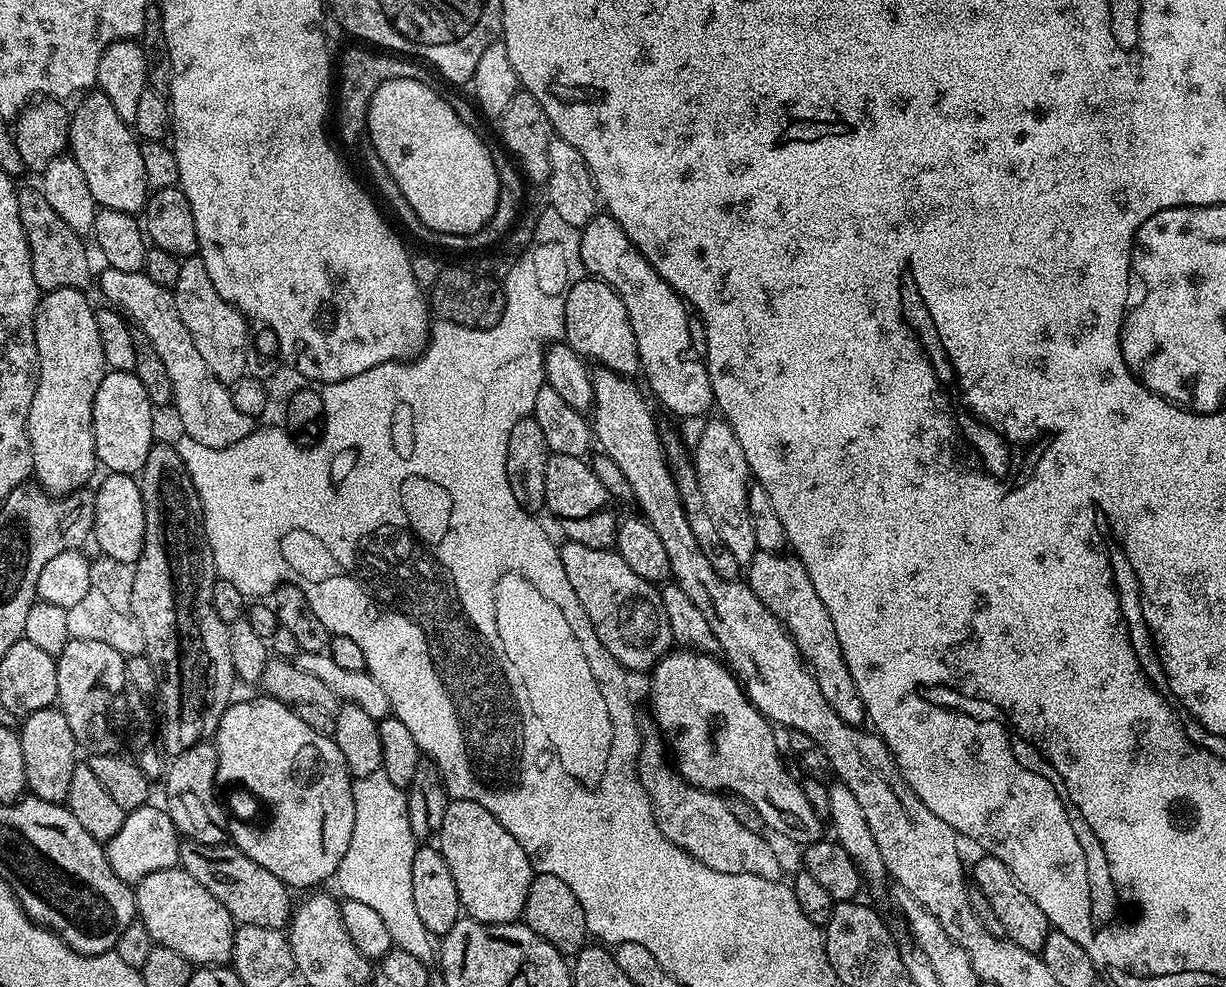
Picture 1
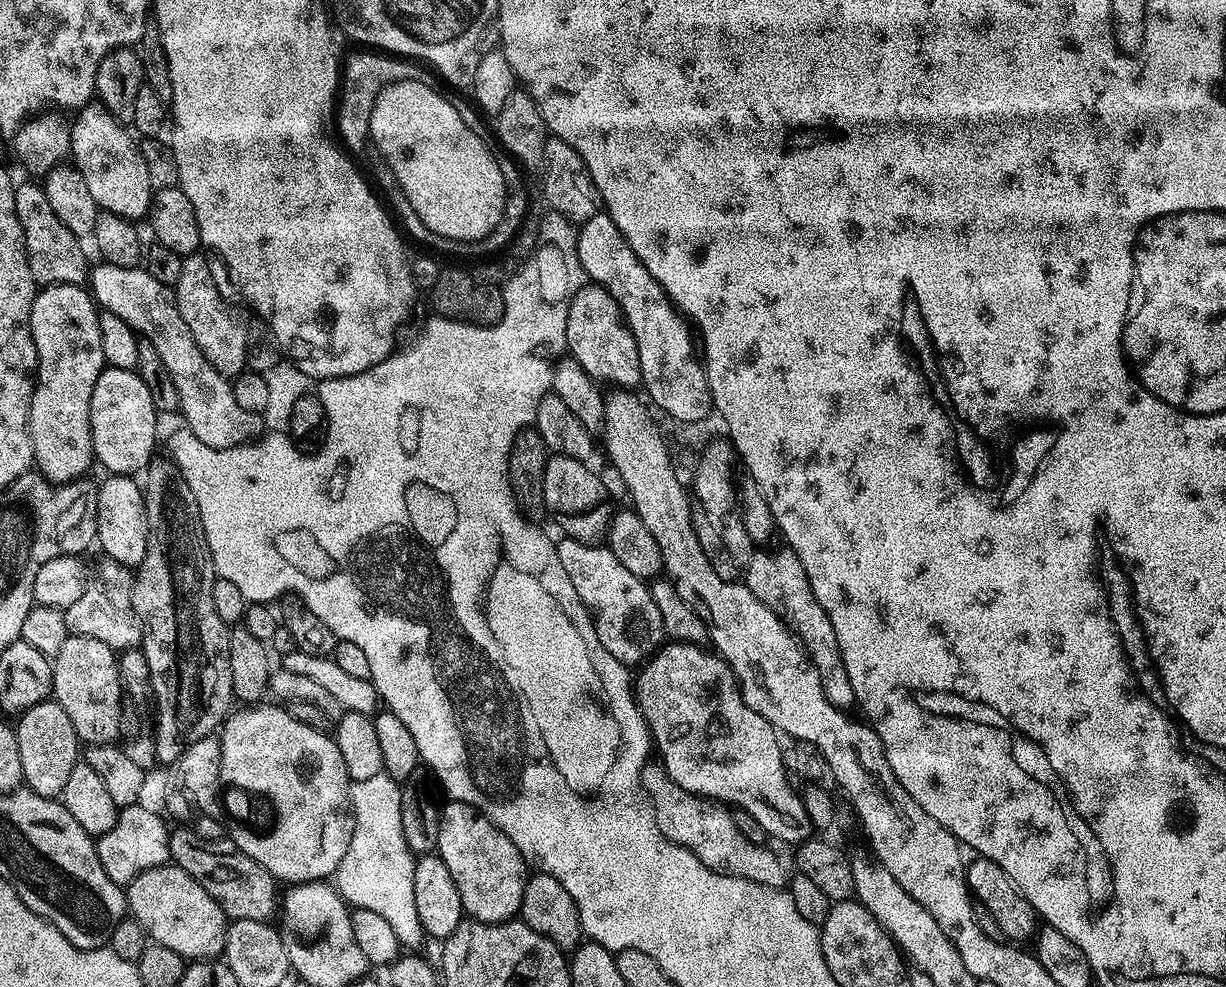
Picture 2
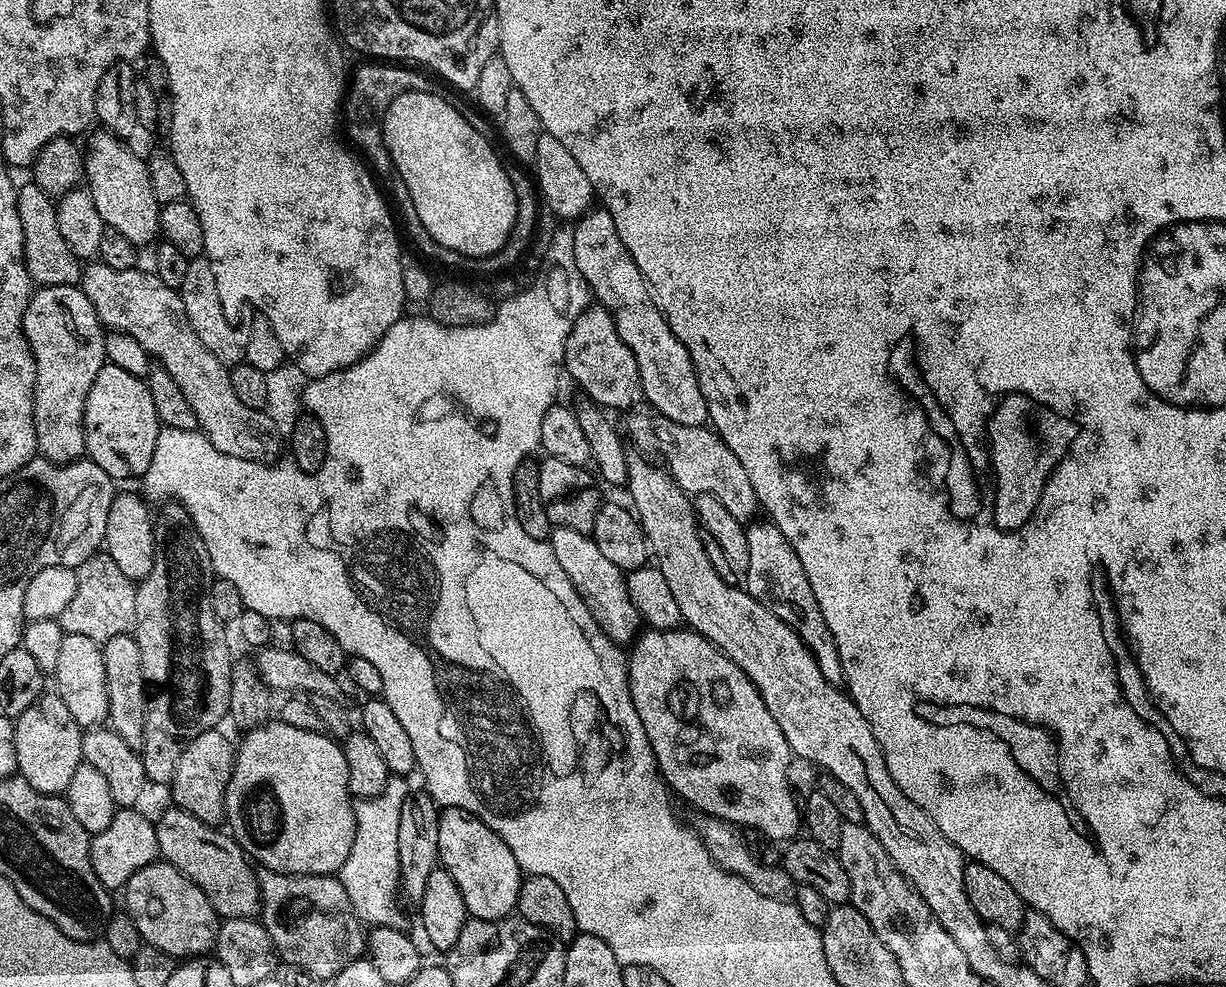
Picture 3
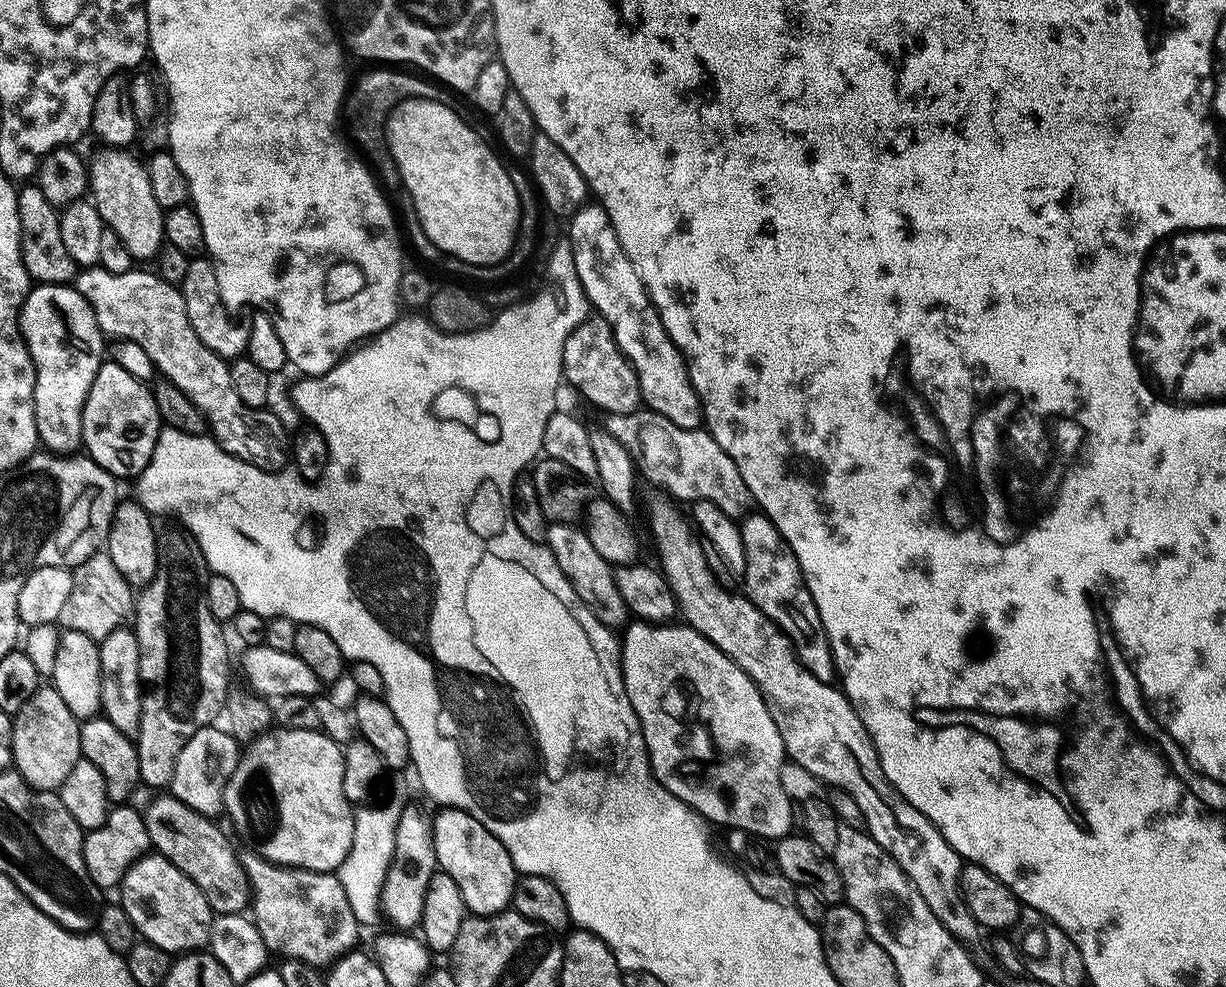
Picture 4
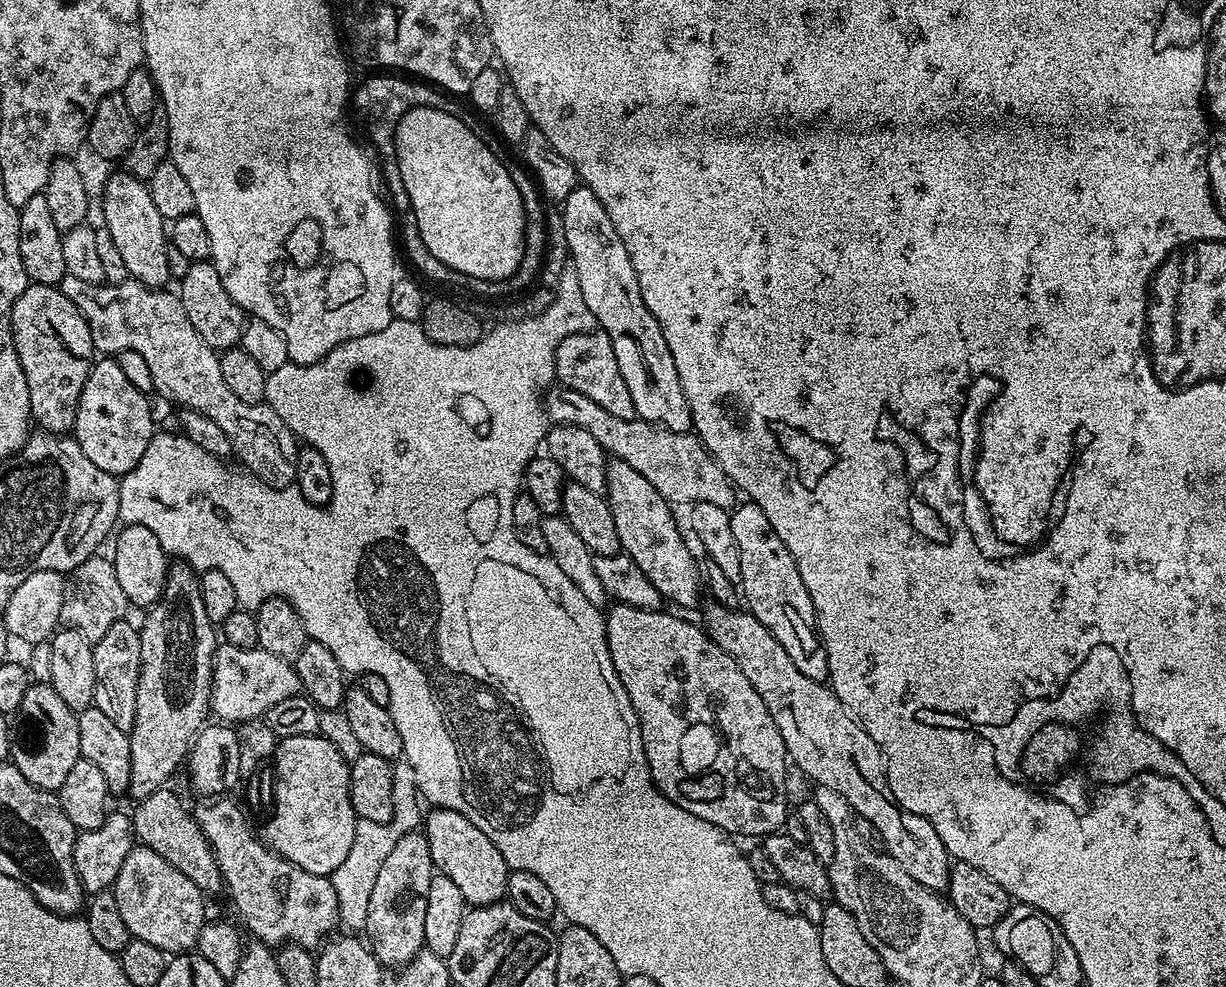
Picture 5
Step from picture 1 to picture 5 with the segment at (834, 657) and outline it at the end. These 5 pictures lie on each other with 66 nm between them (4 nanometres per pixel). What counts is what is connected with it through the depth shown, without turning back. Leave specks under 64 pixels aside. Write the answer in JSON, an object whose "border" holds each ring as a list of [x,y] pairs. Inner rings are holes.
{"border":[[[751,502],[737,503],[731,509],[730,530],[734,530],[734,542],[738,542],[738,554],[742,558],[738,588],[747,611],[782,642],[781,649],[790,654],[790,662],[794,662],[806,678],[827,681],[828,655],[816,627],[816,607],[810,602],[810,590],[806,590],[806,582],[802,582],[802,574],[798,574],[796,559],[786,550],[786,542],[782,542],[774,526],[770,526],[770,518]]]}

